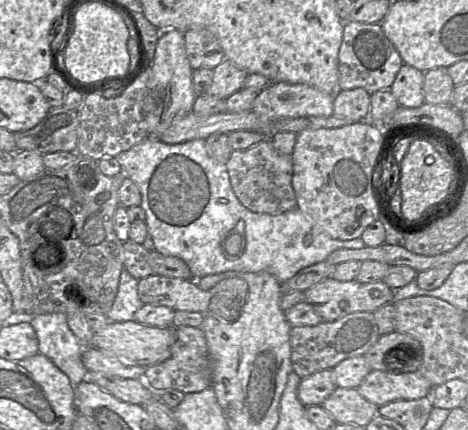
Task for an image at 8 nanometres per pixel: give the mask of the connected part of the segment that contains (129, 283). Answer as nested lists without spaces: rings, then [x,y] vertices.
[[[122,269],[117,294],[110,310],[106,313],[109,321],[134,321],[134,315],[142,305],[137,293],[138,281],[126,269]]]

